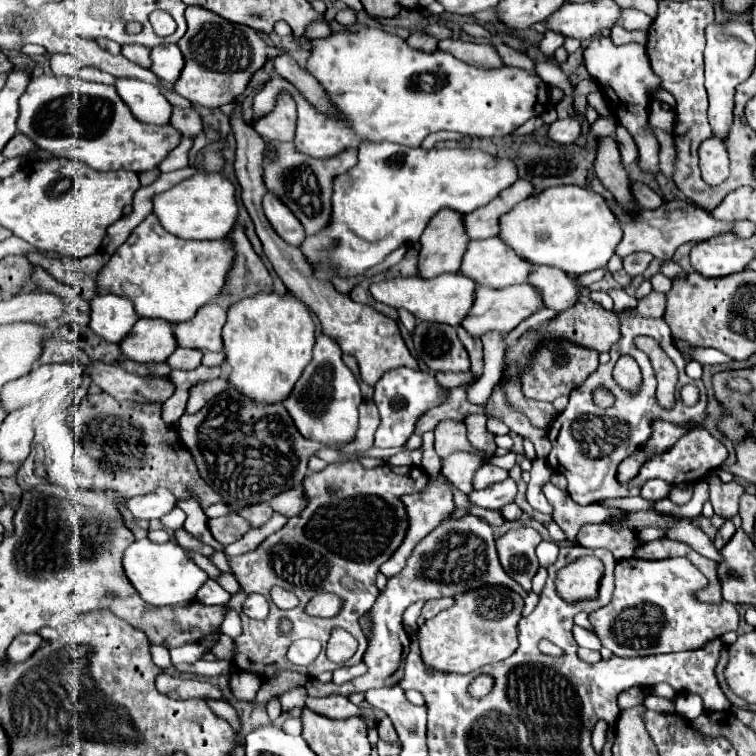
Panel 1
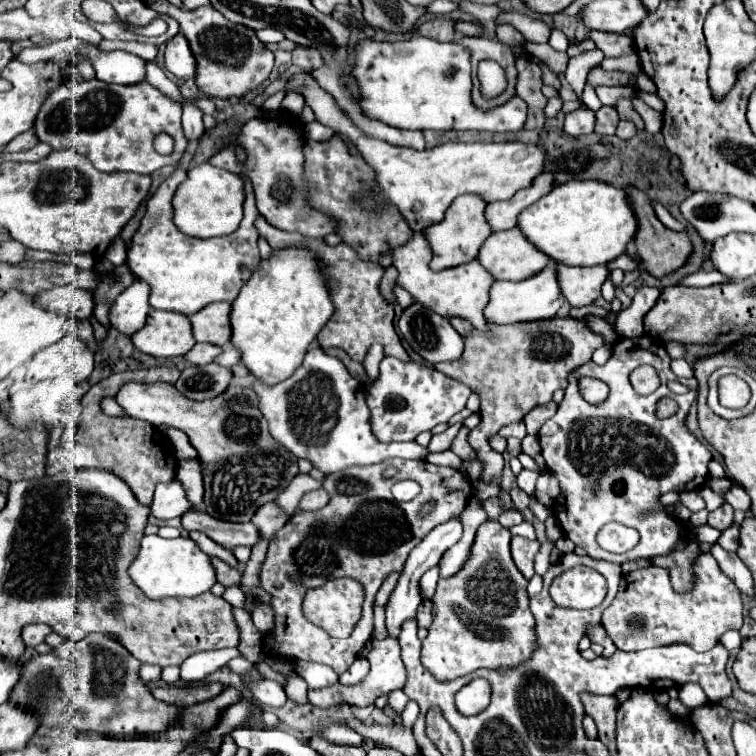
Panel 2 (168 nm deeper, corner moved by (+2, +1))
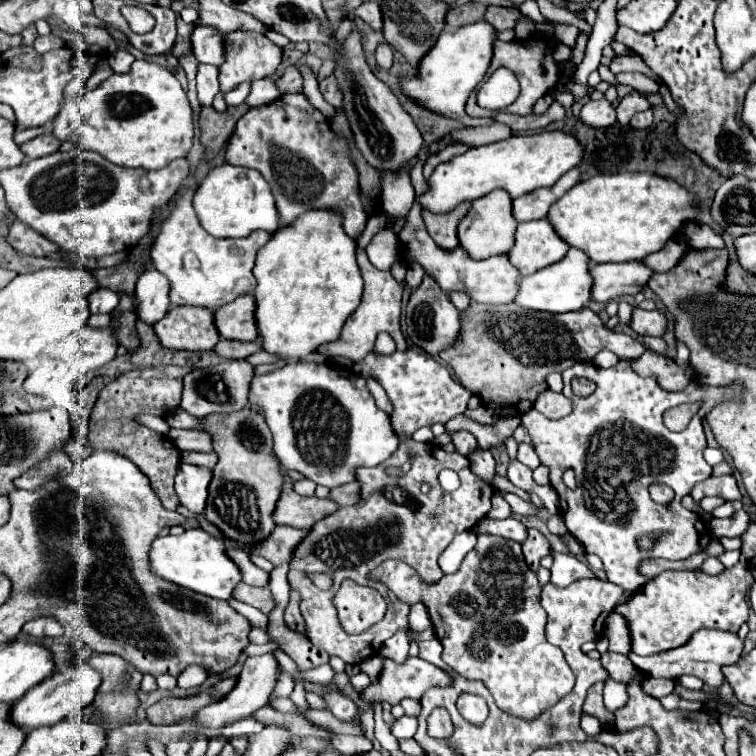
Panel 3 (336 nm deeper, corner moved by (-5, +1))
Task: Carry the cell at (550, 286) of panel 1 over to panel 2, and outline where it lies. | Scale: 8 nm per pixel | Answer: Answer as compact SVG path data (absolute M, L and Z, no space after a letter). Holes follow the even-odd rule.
M606 265L594 267L558 267L558 281L566 301L572 307L584 307L594 303L600 297L602 283L610 277L610 269Z

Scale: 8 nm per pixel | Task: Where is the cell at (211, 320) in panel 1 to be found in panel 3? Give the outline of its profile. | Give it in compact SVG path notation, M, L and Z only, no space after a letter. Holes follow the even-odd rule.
M243 295L219 309L215 309L215 327L223 339L233 341L255 341L255 299L251 295Z

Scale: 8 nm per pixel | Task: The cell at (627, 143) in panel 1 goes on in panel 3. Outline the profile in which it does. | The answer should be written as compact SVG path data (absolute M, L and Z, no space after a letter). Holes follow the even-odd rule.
M651 109L649 111L643 111L643 113L639 113L639 115L633 115L633 119L631 119L631 129L647 129L649 125L651 125L651 121L653 121L653 113L651 113Z

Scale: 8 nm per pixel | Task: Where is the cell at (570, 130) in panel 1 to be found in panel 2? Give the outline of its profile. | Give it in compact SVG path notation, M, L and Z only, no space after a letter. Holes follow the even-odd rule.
M578 107L576 111L568 113L566 115L566 121L564 121L564 131L572 137L578 137L578 135L586 135L586 133L592 133L594 131L594 111L588 109L588 107Z

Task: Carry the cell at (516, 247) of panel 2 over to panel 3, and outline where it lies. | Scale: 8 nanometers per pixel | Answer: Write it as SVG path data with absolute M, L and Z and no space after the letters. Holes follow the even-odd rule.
M541 219L519 223L515 245L507 251L507 257L519 269L519 275L525 277L563 259L567 249L569 245L559 239L545 219Z

